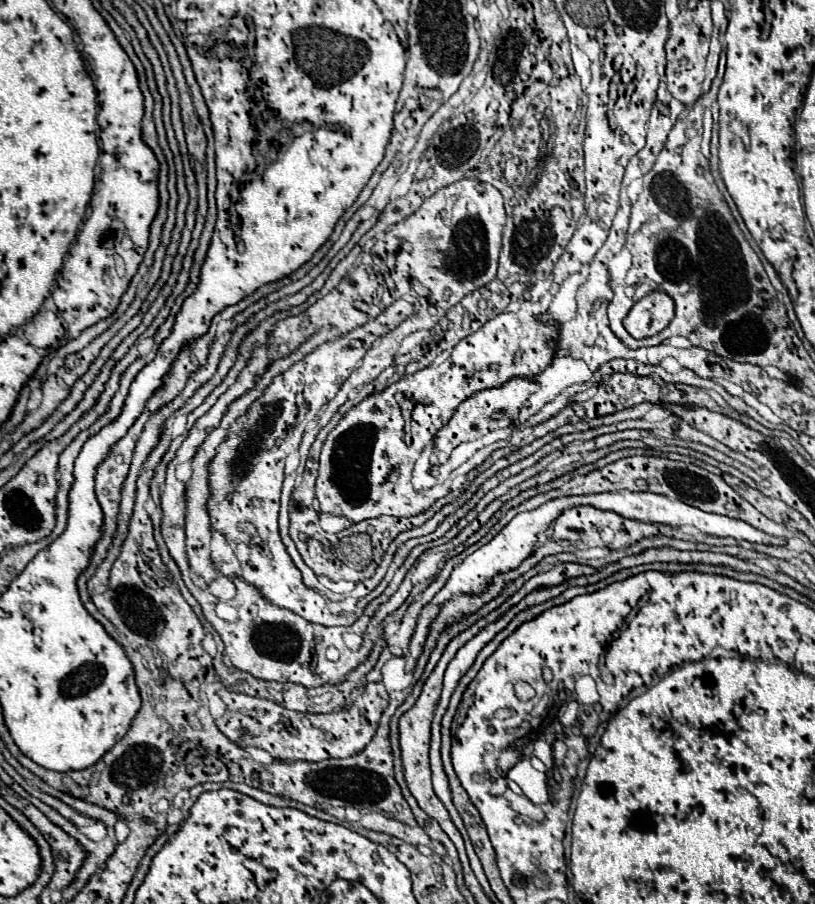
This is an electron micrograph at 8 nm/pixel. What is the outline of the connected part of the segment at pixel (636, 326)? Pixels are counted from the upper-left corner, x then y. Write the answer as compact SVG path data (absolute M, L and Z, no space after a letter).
M651 292L629 310L623 320L623 326L637 340L649 338L667 328L673 314L675 304L665 292Z

